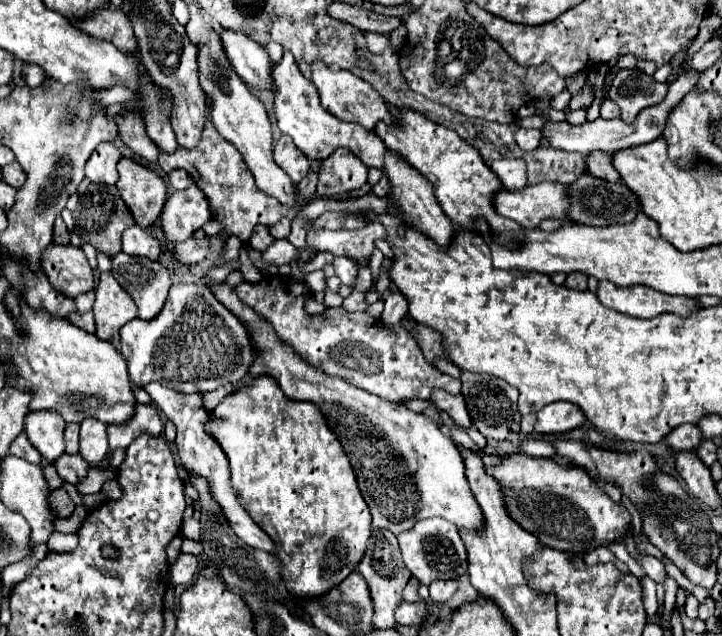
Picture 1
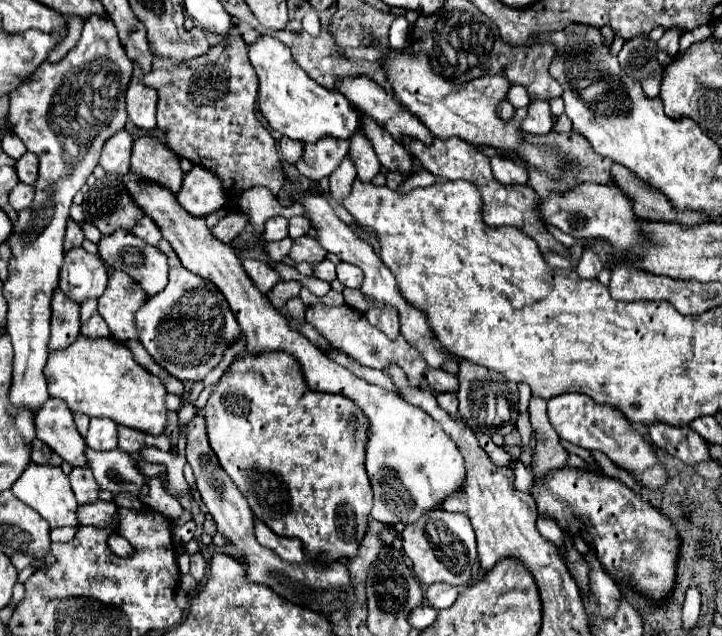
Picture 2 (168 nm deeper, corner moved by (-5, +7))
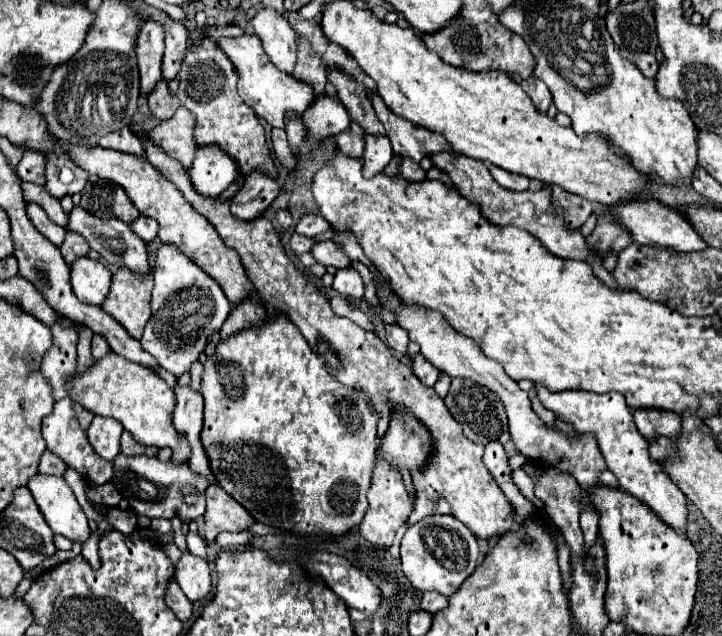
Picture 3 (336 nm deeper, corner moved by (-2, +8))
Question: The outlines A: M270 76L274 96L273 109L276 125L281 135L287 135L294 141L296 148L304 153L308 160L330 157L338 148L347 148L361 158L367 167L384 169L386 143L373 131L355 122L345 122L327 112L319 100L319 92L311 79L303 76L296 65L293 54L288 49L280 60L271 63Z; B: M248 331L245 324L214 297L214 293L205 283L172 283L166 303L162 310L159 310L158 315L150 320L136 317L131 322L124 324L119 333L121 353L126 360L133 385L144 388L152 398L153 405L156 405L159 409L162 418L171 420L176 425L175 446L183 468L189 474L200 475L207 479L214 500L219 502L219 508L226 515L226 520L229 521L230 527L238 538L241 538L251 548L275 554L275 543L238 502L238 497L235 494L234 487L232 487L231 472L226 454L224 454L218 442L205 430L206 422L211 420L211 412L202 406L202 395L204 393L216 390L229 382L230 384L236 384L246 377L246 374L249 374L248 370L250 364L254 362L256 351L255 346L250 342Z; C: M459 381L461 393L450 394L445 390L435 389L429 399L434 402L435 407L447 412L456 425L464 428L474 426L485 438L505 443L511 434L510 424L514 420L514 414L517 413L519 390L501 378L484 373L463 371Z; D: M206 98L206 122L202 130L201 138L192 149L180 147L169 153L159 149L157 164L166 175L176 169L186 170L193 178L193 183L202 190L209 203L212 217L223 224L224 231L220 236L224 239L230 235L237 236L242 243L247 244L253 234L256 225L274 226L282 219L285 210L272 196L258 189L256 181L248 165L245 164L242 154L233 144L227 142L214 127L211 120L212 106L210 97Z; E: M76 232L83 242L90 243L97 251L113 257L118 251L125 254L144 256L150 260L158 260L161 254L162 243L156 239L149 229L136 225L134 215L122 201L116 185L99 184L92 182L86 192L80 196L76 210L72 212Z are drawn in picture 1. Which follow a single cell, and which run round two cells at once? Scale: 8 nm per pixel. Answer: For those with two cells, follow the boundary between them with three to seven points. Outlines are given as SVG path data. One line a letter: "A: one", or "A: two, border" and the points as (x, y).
A: one
B: two, border (141, 386), (146, 382), (154, 380), (178, 391), (197, 392), (201, 395)
C: two, border (461, 393), (466, 409), (471, 425)
D: one
E: two, border (135, 225), (130, 226), (122, 234), (121, 250)

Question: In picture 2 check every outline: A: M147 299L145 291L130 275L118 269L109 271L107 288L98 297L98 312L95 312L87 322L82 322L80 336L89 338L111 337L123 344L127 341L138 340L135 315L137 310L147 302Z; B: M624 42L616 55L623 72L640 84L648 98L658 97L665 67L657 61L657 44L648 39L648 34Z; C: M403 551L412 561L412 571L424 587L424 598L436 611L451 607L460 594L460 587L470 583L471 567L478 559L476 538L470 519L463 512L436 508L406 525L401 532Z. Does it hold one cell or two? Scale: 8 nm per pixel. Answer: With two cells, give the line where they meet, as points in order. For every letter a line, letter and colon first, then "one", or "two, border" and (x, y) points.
A: two, border (98, 311), (98, 314), (108, 327), (110, 336)
B: one
C: two, border (424, 587), (432, 582), (444, 581), (459, 588)

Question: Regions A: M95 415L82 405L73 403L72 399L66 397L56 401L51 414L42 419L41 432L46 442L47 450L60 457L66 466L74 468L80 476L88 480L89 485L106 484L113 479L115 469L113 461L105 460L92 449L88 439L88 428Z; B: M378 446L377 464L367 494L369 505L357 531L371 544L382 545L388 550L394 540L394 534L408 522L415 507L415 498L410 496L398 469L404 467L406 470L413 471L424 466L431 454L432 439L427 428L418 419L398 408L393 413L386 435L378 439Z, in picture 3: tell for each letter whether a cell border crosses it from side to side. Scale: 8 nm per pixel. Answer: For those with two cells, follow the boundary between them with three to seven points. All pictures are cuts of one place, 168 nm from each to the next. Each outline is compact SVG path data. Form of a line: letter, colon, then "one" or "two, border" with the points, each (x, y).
A: two, border (75, 404), (73, 410), (77, 417), (77, 422), (86, 431)
B: two, border (379, 447), (382, 456), (397, 469)

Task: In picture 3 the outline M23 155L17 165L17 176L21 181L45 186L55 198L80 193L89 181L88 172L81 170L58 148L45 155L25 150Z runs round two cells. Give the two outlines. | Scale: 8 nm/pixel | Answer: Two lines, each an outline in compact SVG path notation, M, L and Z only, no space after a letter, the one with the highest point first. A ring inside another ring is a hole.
M59 150L45 154L47 166L45 170L45 189L53 197L62 199L65 195L80 193L89 180L88 172L81 170L72 162L65 151Z
M25 150L17 165L17 176L21 181L45 186L46 155Z

